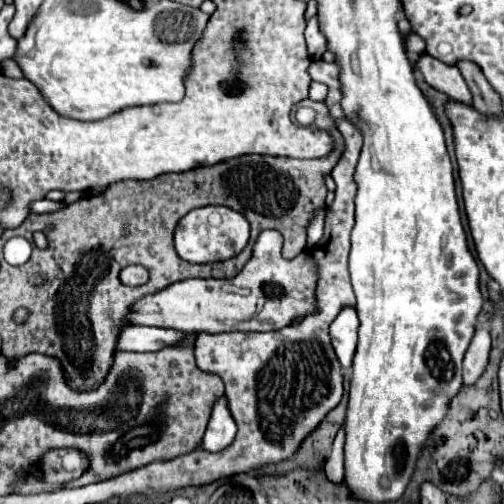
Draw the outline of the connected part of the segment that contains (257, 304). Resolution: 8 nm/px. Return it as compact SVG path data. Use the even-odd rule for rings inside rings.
M266 229L258 235L254 243L252 257L246 261L244 269L238 277L232 279L186 279L172 283L170 287L146 295L138 301L130 313L130 321L136 325L152 325L152 327L172 327L184 333L222 333L222 331L274 331L288 327L296 319L304 319L310 313L318 313L316 301L316 283L318 283L318 267L314 257L306 251L296 259L288 261L282 257L282 235L274 229Z

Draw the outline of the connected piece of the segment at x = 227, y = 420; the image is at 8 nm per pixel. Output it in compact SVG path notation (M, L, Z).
M222 397L218 399L218 405L214 405L214 413L204 433L202 449L210 453L220 453L232 445L234 437L236 437L236 423L228 413L226 397Z

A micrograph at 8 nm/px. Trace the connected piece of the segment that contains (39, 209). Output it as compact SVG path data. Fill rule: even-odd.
M40 199L40 201L34 201L30 203L30 213L48 213L48 211L56 211L56 209L62 209L64 205L60 201L46 201L46 199Z

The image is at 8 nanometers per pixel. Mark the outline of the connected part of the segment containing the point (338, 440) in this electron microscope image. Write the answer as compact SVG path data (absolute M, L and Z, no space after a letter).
M344 425L339 429L331 447L329 457L324 463L324 470L327 478L333 483L340 483L344 479Z

